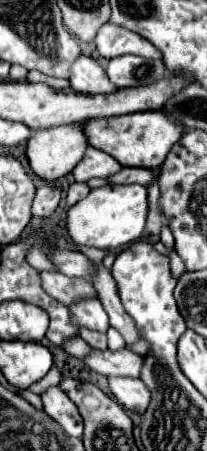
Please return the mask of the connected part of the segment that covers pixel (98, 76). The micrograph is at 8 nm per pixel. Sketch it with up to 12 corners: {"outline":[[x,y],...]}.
{"outline":[[81,54],[69,82],[85,94],[117,90],[95,58]]}

